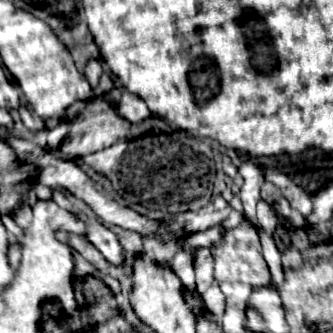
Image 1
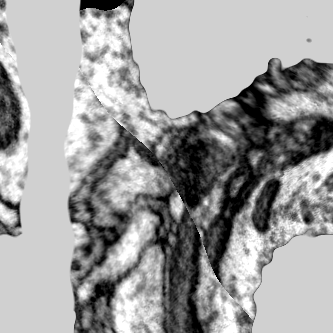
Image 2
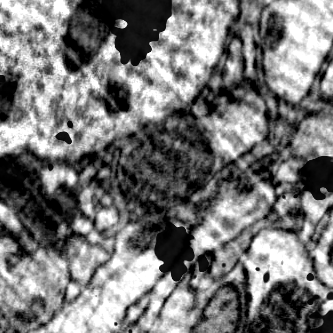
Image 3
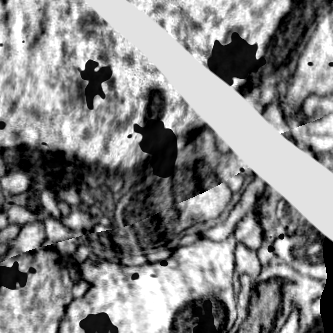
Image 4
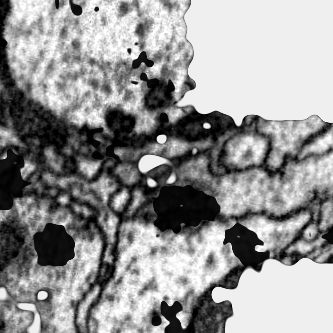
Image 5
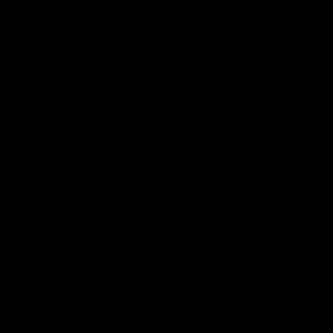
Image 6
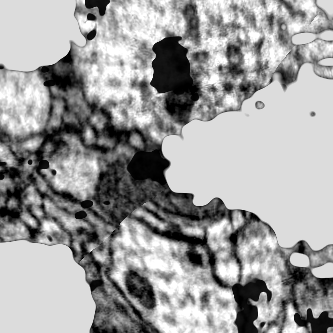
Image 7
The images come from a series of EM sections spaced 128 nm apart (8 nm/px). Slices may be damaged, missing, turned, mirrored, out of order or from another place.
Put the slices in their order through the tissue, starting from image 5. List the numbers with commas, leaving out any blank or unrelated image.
5, 2, 4, 7, 1, 3

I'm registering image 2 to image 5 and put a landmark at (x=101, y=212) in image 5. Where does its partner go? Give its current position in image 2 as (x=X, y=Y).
(x=237, y=110)

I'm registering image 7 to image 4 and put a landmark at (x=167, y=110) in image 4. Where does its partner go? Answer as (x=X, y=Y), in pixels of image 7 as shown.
(x=160, y=115)

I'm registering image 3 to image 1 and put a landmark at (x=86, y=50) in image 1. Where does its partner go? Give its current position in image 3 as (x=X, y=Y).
(x=248, y=48)

